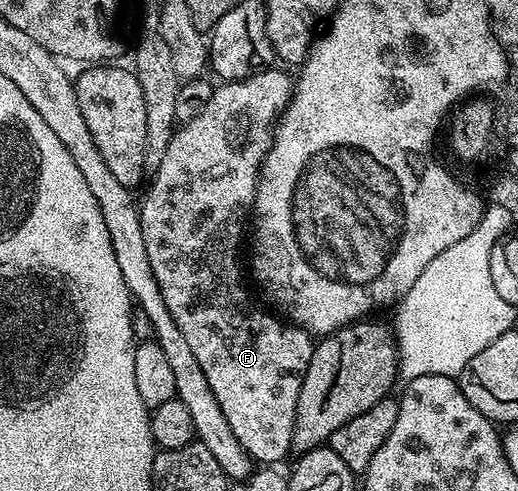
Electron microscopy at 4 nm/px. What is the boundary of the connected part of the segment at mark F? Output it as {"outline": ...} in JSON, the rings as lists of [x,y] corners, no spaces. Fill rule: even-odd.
{"outline":[[[270,67],[254,73],[252,77],[244,77],[241,81],[227,81],[218,84],[214,88],[211,99],[207,99],[207,107],[195,115],[195,119],[184,122],[174,132],[171,143],[167,143],[167,155],[163,155],[163,163],[151,174],[153,181],[149,185],[149,190],[145,193],[145,198],[140,198],[139,208],[141,215],[143,241],[147,247],[148,262],[151,263],[151,271],[155,275],[155,281],[163,295],[163,302],[167,305],[167,310],[171,313],[172,319],[179,327],[179,332],[187,339],[187,347],[191,347],[191,355],[195,355],[195,360],[199,362],[199,367],[203,367],[203,375],[207,375],[207,383],[219,403],[219,411],[223,411],[223,419],[227,419],[227,427],[235,435],[239,447],[247,454],[250,462],[260,463],[265,467],[273,467],[285,456],[290,456],[293,447],[293,428],[295,427],[295,411],[299,407],[299,387],[303,387],[303,375],[307,375],[307,363],[311,363],[311,355],[315,344],[311,334],[302,329],[300,325],[284,323],[281,325],[280,316],[272,317],[265,313],[261,305],[256,305],[249,298],[249,289],[245,286],[245,281],[241,278],[241,221],[233,217],[239,216],[248,218],[253,207],[253,197],[257,193],[257,178],[261,176],[261,165],[265,161],[265,156],[269,154],[269,147],[273,144],[273,130],[275,122],[285,112],[289,105],[289,99],[293,95],[295,84],[292,76],[288,77],[284,73],[284,68]]]}

